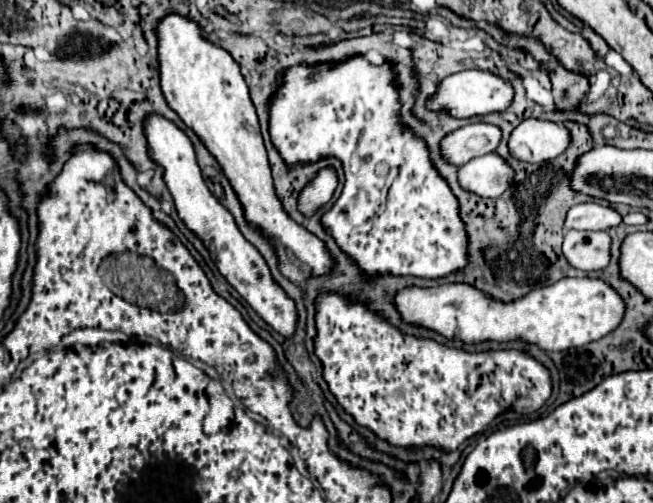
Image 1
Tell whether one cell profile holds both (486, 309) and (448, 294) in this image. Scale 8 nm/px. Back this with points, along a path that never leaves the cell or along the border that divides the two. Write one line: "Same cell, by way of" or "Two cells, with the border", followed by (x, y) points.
Same cell, by way of (467, 301)

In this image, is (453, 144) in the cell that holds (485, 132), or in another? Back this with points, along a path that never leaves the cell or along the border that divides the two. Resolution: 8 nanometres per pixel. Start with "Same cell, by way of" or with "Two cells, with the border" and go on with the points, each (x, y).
Same cell, by way of (469, 133)

